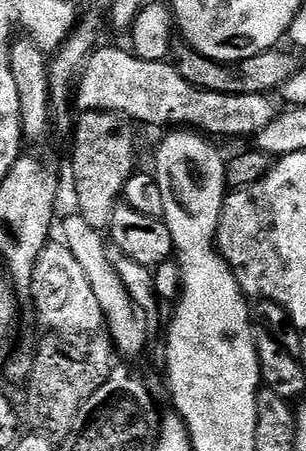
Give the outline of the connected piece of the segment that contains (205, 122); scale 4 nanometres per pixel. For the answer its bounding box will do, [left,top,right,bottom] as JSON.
[73,45,277,139]

